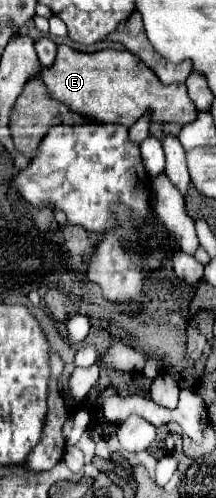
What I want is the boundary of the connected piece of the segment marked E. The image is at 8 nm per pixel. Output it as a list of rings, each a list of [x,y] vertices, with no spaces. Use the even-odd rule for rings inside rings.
[[[59,45],[57,59],[51,69],[41,69],[49,95],[73,111],[93,117],[99,123],[121,123],[131,127],[149,113],[151,123],[191,123],[197,119],[197,107],[187,95],[185,83],[161,85],[157,75],[129,51],[103,49],[97,53],[81,53],[69,45]]]

